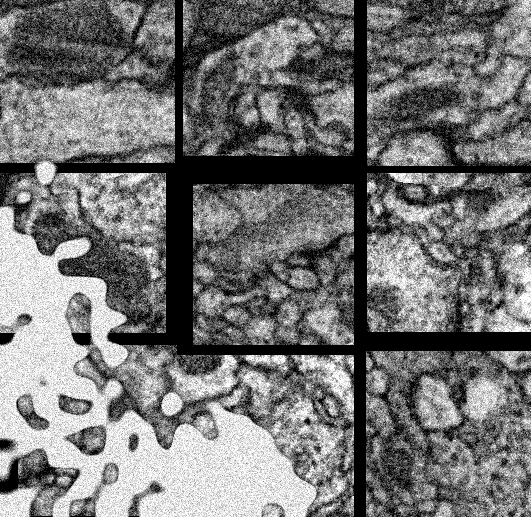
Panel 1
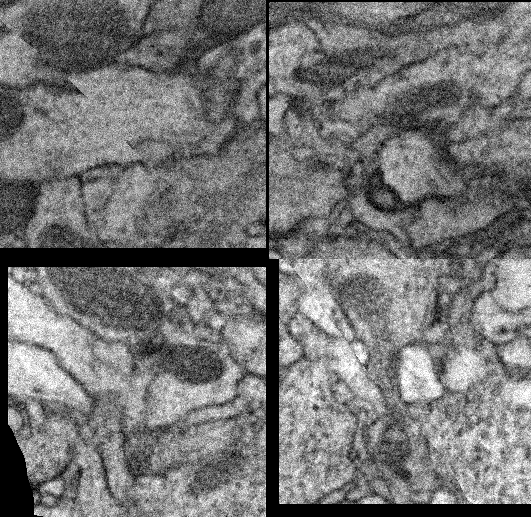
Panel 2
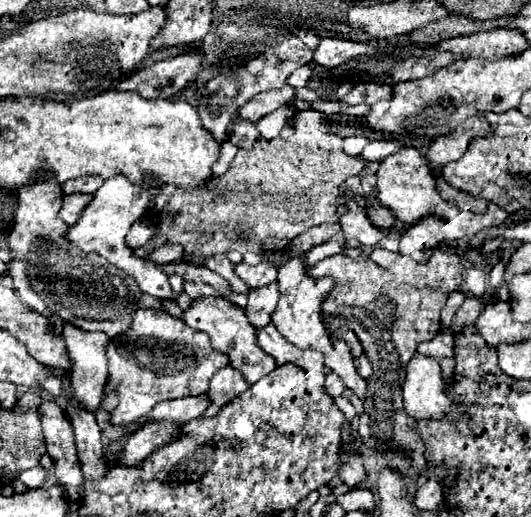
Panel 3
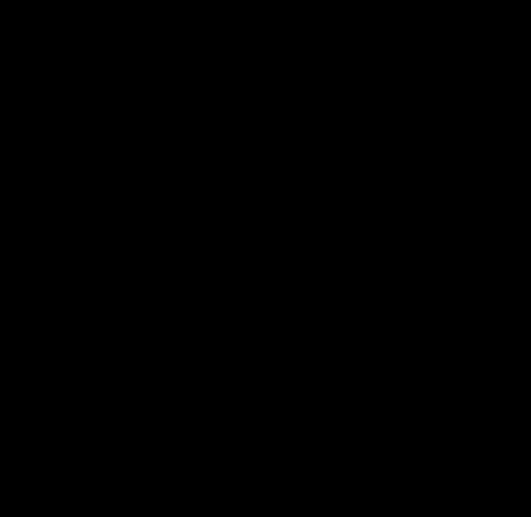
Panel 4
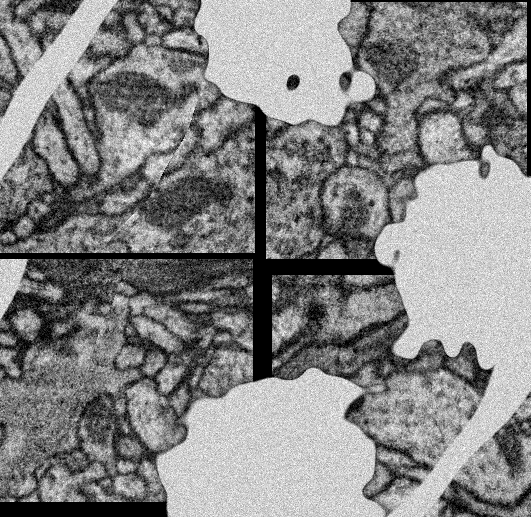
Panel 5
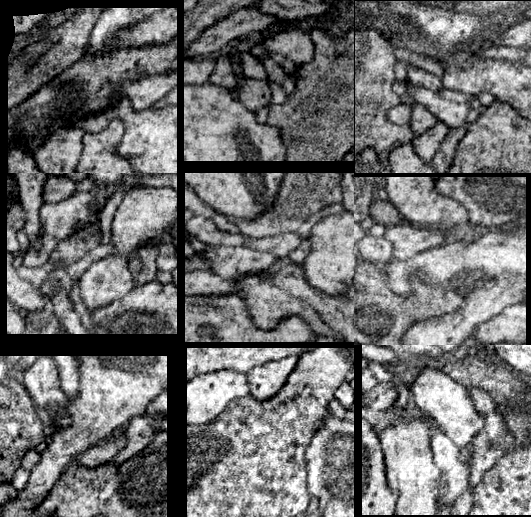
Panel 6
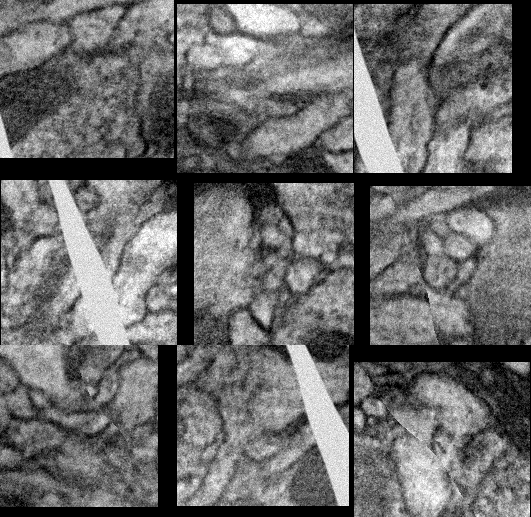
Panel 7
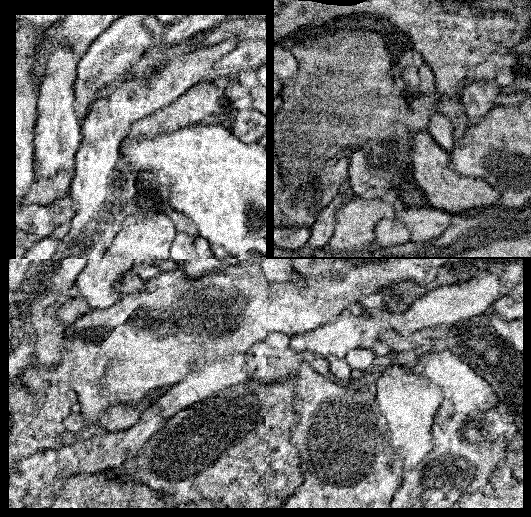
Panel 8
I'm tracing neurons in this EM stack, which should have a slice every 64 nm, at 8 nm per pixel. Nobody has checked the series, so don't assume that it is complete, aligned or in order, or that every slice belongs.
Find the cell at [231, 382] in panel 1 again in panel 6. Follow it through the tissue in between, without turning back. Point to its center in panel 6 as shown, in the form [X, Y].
[125, 363]

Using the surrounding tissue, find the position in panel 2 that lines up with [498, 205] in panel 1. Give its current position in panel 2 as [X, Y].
[467, 210]

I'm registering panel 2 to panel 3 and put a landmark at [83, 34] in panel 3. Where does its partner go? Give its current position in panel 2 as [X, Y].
[84, 4]

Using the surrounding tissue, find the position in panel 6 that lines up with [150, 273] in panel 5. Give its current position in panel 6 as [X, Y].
[409, 35]

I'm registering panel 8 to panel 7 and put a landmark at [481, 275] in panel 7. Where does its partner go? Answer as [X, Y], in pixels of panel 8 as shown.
[286, 114]

